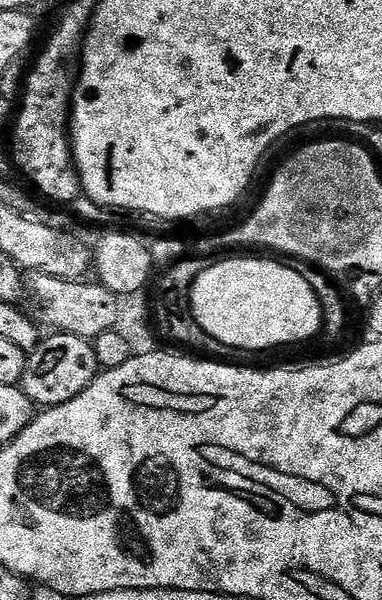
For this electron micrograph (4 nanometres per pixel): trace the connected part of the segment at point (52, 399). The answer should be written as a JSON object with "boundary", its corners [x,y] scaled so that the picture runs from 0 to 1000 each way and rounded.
{"boundary":[[[141,553],[131,558],[136,560],[123,558],[92,587],[76,592],[71,618],[52,638],[60,658],[94,677],[144,677],[183,670],[196,660],[223,653],[257,625],[251,583],[233,568],[178,555]]]}

